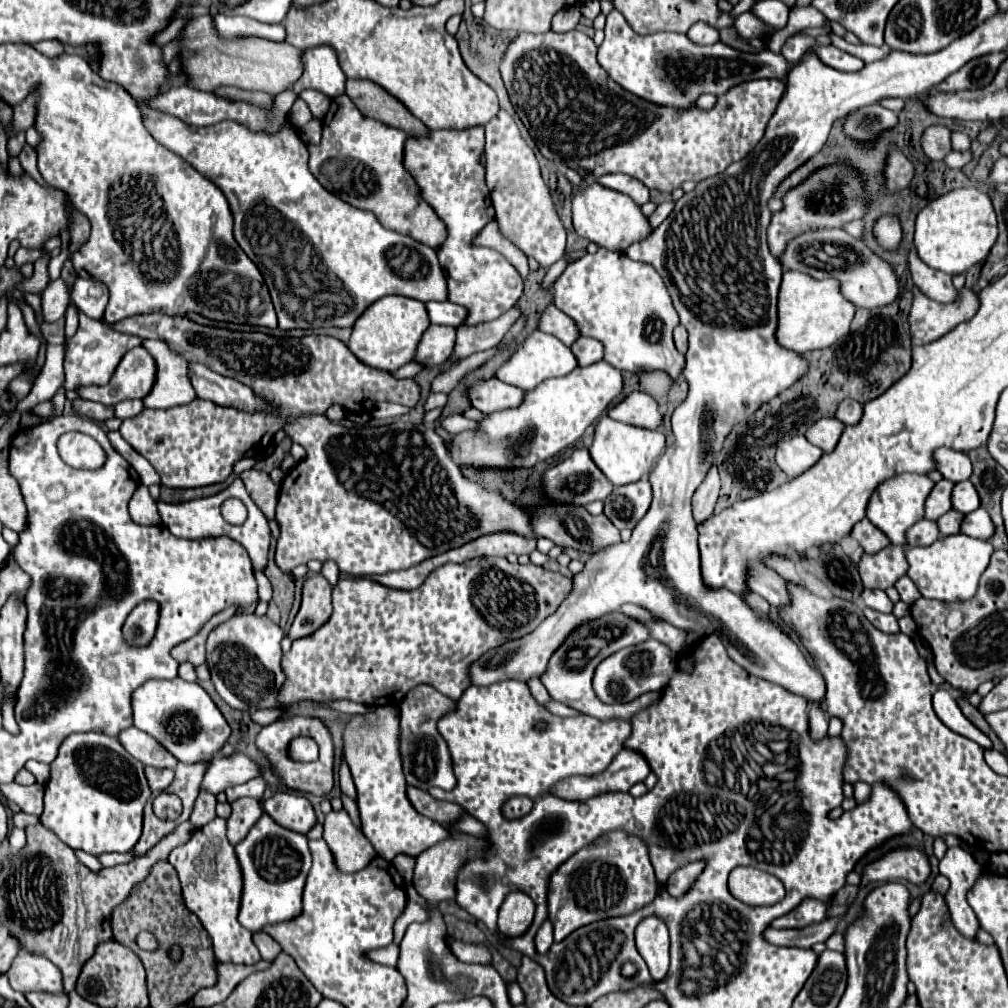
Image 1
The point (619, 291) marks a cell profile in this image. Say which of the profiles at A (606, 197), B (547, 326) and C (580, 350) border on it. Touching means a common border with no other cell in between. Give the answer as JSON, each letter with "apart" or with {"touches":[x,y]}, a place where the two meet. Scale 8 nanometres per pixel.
{"A":{"touches":[611,250]},"B":{"touches":[568,316]},"C":{"touches":[597,340]}}

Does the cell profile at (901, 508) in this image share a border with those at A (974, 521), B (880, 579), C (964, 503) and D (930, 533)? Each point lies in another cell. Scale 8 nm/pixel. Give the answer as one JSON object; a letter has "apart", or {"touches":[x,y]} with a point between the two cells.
{"A":"apart","B":{"touches":[898,544]},"C":"apart","D":{"touches":[909,527]}}

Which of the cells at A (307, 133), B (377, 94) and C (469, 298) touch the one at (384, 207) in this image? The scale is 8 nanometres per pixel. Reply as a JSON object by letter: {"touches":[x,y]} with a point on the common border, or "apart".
{"A":{"touches":[321,135]},"B":{"touches":[374,118]},"C":{"touches":[421,195]}}

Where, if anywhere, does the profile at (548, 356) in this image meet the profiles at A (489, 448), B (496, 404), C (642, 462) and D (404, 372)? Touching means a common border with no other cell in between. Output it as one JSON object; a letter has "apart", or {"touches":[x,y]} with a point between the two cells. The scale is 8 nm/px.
{"A":{"touches":[550,378]},"B":{"touches":[509,384]},"C":"apart","D":"apart"}

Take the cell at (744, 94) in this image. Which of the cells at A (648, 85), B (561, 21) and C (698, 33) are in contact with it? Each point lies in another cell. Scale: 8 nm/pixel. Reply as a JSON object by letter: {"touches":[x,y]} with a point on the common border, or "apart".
{"A":{"touches":[633,92]},"B":{"touches":[565,31]},"C":"apart"}

